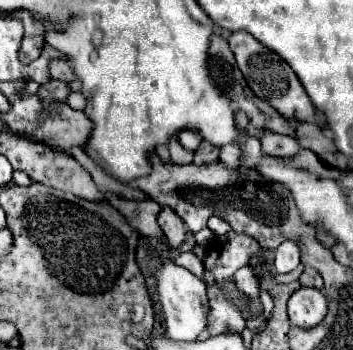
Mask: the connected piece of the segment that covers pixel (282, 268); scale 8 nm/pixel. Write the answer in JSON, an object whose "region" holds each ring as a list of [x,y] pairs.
{"region":[[[291,240],[291,242],[283,242],[277,250],[275,250],[275,270],[281,274],[287,274],[291,270],[295,270],[299,266],[299,246]]]}

